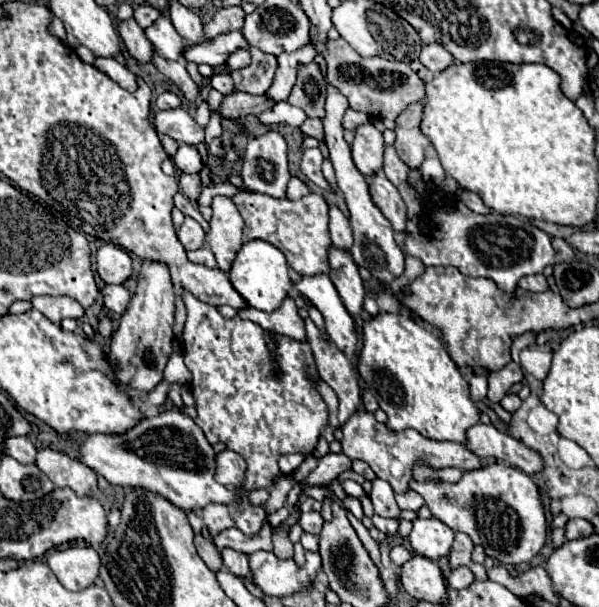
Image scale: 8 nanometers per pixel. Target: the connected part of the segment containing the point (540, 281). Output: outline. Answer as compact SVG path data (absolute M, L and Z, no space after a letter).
M530 275L520 281L520 287L526 291L548 291L548 281L544 275Z

